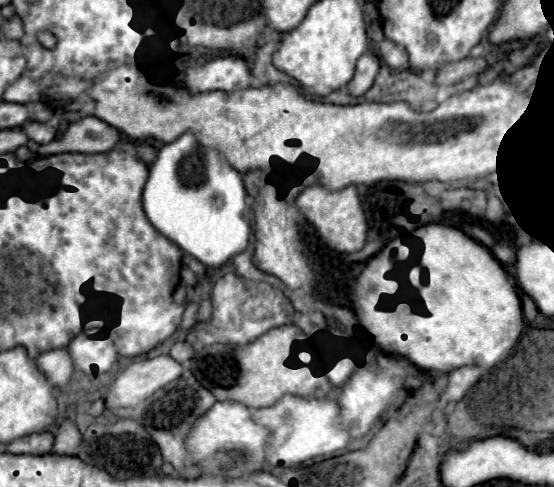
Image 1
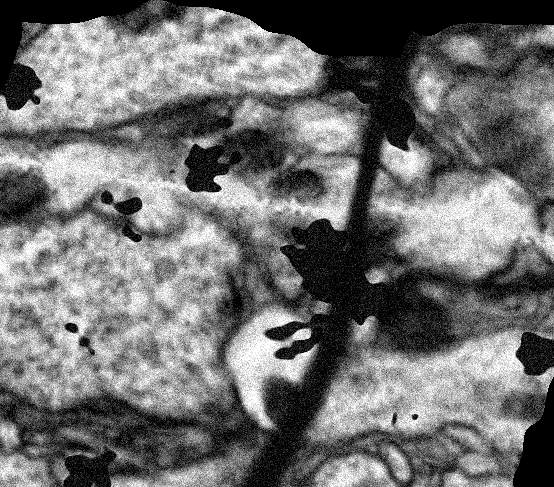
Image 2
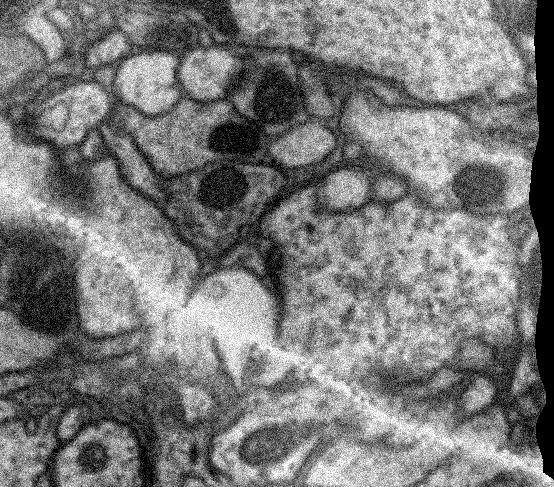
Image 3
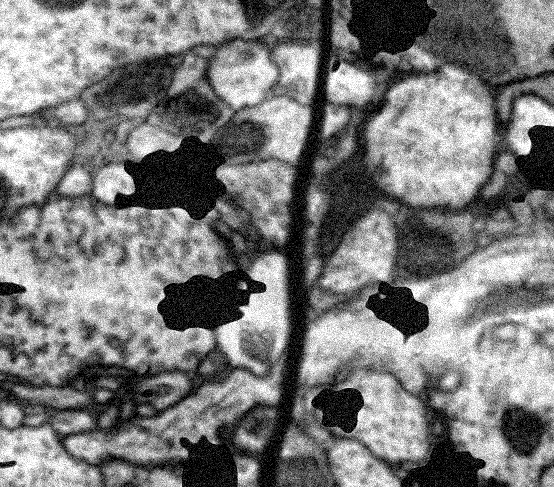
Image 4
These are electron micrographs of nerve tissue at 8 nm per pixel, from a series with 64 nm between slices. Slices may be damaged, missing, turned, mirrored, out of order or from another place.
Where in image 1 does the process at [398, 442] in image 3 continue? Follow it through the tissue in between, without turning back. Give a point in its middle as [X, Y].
[2, 115]

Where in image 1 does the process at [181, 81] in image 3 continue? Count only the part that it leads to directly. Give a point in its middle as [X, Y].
[224, 443]

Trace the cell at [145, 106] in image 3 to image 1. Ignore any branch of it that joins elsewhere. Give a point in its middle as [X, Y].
[302, 429]

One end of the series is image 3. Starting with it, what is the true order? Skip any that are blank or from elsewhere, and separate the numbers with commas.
3, 2, 4, 1

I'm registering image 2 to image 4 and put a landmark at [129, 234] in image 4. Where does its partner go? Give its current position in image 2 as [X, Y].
[143, 260]

